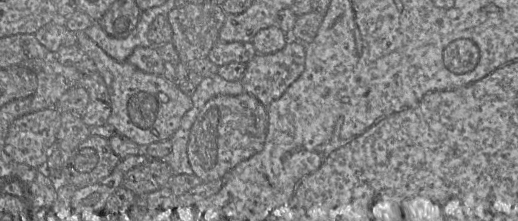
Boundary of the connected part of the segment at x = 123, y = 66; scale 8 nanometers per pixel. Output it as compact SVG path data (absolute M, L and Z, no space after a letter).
M76 32L76 35L78 46L94 62L108 88L112 105L108 124L143 149L151 143L171 139L183 116L192 107L192 98L163 75L147 73L128 61L113 59L85 32Z

